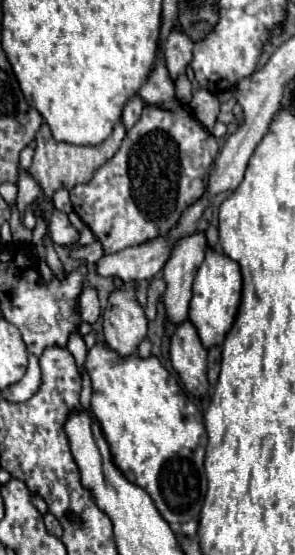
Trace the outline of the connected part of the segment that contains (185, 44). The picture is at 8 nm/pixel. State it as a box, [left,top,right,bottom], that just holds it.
[164,30,192,80]

